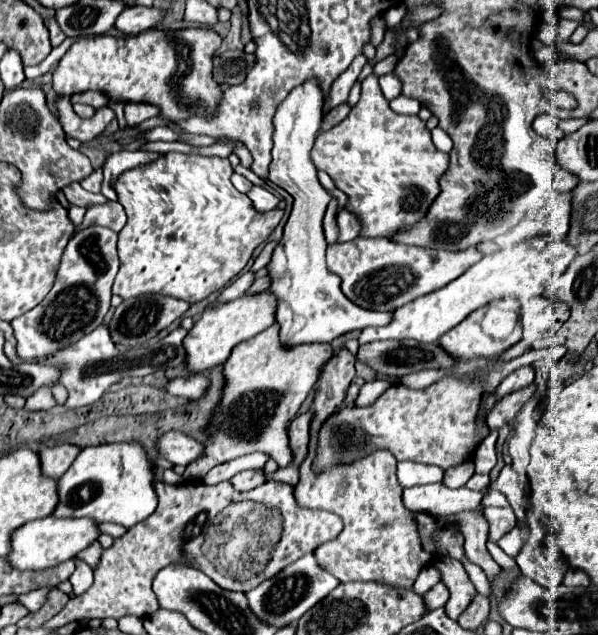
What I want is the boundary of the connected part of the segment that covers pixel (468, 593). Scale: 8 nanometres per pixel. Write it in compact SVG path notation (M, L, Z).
M441 555L441 561L433 561L433 567L439 569L441 573L441 583L447 585L451 597L445 605L447 609L447 615L451 619L457 619L461 615L461 611L471 603L475 591L473 591L473 583L469 581L469 575L465 573L463 565L455 559L449 559L449 557L443 557Z

